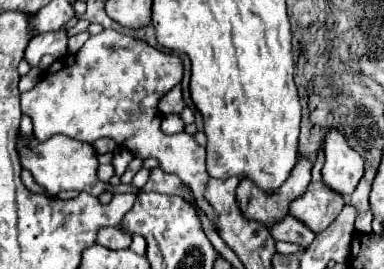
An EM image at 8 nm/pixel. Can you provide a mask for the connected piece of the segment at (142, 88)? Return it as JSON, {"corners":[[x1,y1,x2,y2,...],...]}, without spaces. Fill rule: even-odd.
{"corners":[[104,29,100,35,92,35,78,53,56,59,48,67,44,77,34,85,34,89,22,93,22,97,20,97,22,113,32,117,34,135,40,141,44,141,52,135,58,135,58,133,78,139,78,141,86,141,86,143,92,143,100,137,110,137,118,145,126,147,138,159,156,157,160,161,162,171,178,175,194,191,198,207,206,213,208,221,216,229,216,213,212,213,212,205,208,205,208,201,204,201,204,185,208,185,208,171,204,165,206,149,196,145,194,135,185,131,176,133,176,135,164,135,160,131,162,113,158,111,158,103,174,85,178,85,182,81,182,77,184,77,184,63,178,55,158,51,158,49,150,47,146,41,132,39,114,29]]}

